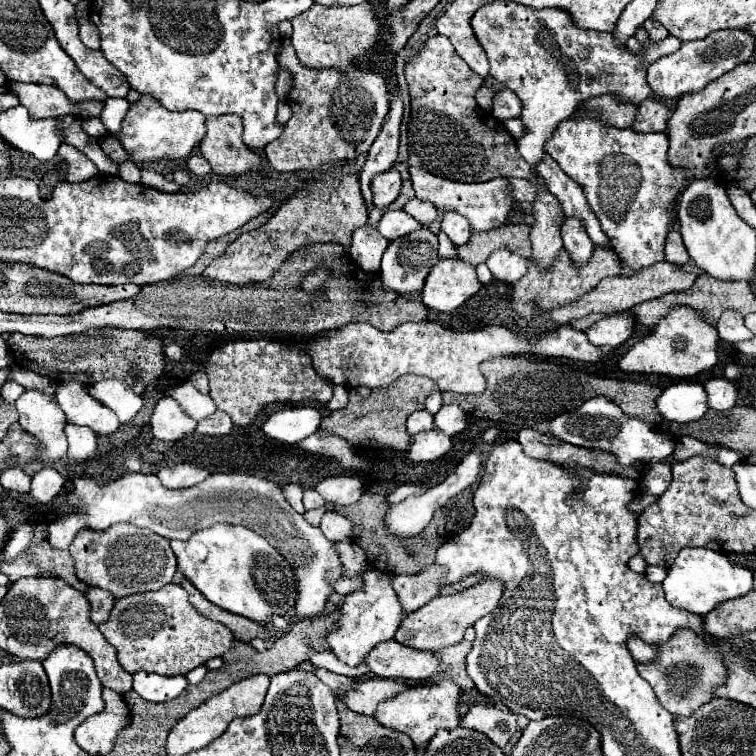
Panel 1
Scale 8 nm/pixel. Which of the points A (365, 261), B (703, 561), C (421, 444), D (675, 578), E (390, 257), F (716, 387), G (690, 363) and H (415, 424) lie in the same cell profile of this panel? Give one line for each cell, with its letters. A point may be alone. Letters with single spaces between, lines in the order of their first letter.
A
B D
C
E
F
G
H

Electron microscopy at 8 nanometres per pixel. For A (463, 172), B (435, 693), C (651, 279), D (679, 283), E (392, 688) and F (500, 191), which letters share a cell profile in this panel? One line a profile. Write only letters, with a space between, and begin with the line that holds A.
A
B
C D
E
F

